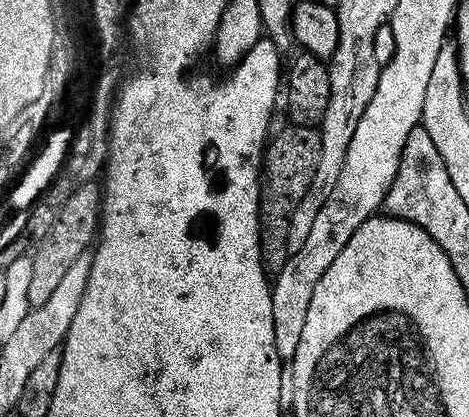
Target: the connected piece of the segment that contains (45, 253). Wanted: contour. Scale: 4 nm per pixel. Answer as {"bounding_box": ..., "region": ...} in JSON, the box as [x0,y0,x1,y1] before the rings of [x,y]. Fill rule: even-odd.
{"bounding_box":[30,184,102,309],"region":[[[99,184],[81,185],[70,195],[66,207],[60,209],[58,223],[54,231],[38,247],[40,254],[32,257],[34,280],[30,282],[30,303],[33,309],[46,307],[54,296],[54,291],[62,284],[62,279],[70,272],[70,267],[78,263],[93,248],[102,228],[102,189]]]}

